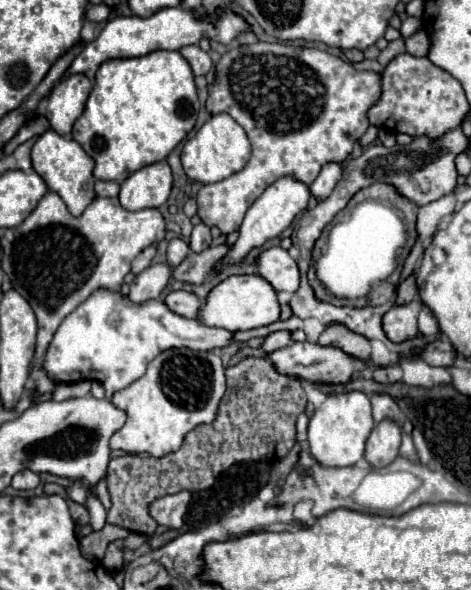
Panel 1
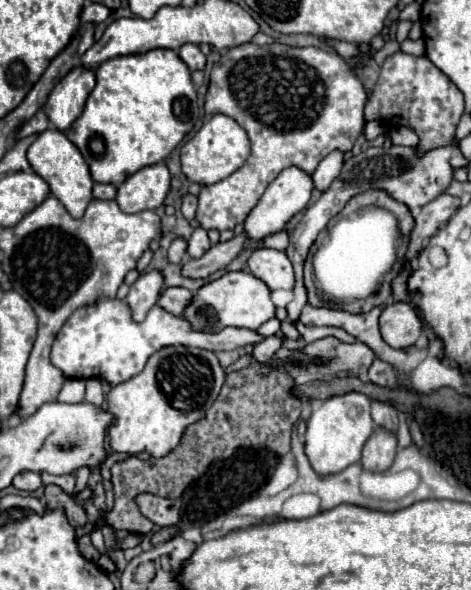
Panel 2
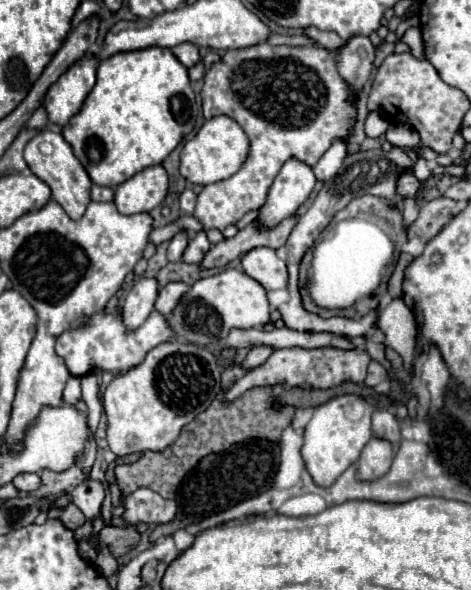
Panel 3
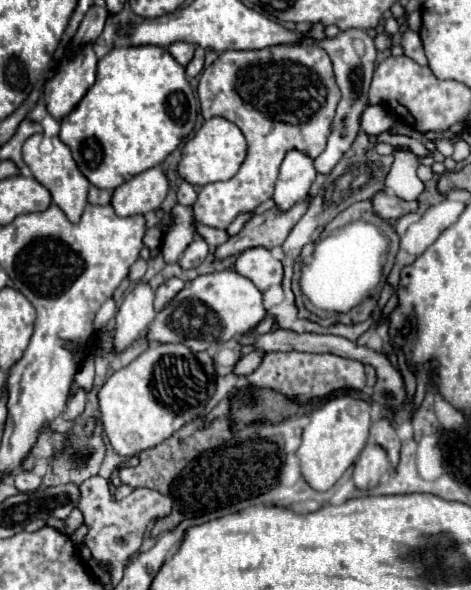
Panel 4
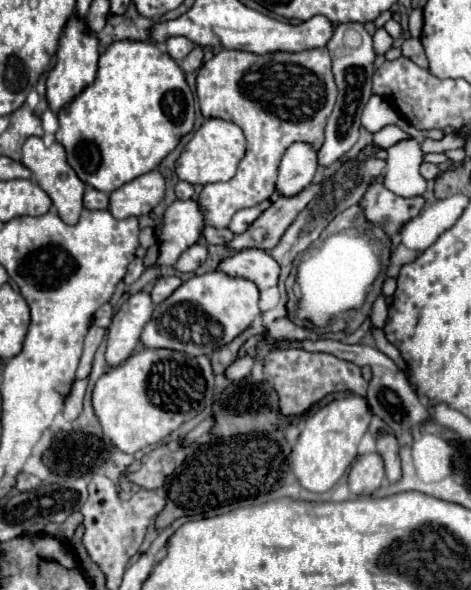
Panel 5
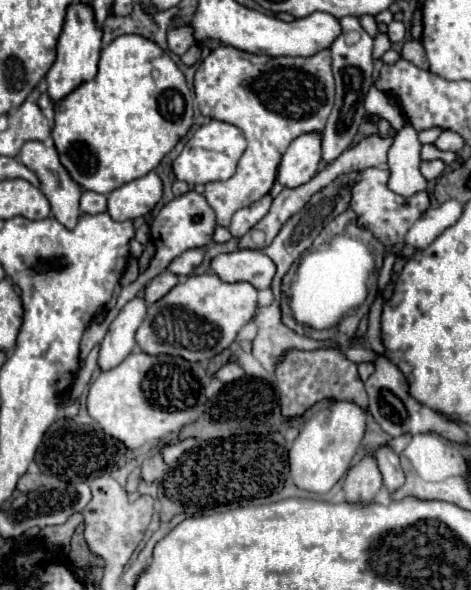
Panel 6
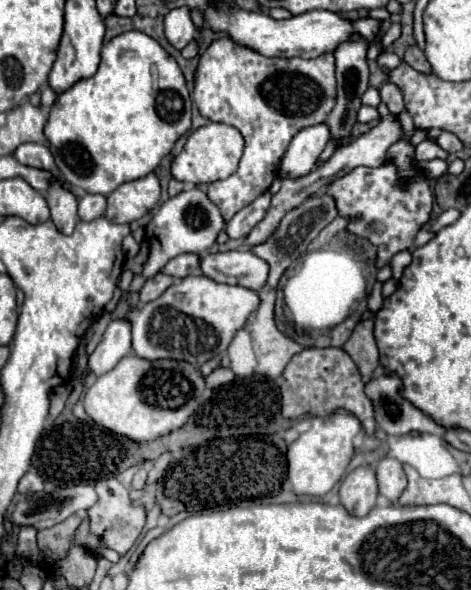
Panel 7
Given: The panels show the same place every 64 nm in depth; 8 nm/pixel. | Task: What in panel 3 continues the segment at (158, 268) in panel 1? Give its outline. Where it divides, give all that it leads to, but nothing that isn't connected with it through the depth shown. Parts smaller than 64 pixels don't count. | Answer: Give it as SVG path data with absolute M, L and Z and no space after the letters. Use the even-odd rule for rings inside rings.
M138 278L136 284L130 288L124 306L120 310L122 322L128 332L134 332L144 324L144 320L150 316L154 302L158 296L158 286L154 278Z

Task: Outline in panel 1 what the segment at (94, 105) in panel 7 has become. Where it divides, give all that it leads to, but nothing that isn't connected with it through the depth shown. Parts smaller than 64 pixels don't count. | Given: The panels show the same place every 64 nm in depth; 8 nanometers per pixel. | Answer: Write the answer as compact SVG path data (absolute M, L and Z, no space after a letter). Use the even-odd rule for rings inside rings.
M156 50L138 58L106 60L96 72L96 84L88 96L84 114L74 122L72 138L94 160L94 178L120 184L132 172L148 164L166 160L166 156L178 146L178 142L194 128L198 110L200 104L194 86L194 74L180 52Z

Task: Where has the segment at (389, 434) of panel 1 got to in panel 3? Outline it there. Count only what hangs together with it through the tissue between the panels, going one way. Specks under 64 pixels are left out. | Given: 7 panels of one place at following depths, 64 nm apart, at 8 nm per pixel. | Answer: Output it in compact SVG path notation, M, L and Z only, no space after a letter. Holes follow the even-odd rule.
M370 438L370 442L364 446L356 468L358 468L358 478L362 482L374 482L382 478L394 460L394 450L392 444L380 438Z

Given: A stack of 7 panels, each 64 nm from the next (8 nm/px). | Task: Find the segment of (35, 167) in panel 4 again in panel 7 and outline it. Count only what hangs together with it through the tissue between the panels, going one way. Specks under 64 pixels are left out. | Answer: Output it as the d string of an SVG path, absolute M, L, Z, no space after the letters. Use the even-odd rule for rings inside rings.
M20 144L20 148L16 148L16 152L12 154L18 162L26 164L26 166L36 166L36 168L46 168L52 170L54 174L58 174L56 166L54 166L54 158L50 154L50 150L44 144ZM56 182L46 192L46 200L48 200L50 214L52 214L52 222L56 224L58 232L72 234L74 226L78 222L78 214L76 214L78 200L74 198L74 194L70 194L68 190L64 190L60 186L60 182Z

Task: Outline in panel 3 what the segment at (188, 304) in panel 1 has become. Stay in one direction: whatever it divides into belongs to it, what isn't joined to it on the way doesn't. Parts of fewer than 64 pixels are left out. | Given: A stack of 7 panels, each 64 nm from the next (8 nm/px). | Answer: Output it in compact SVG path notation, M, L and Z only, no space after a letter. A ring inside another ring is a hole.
M168 282L164 288L160 288L160 292L158 292L158 300L156 300L156 304L154 304L154 308L160 312L160 314L170 314L172 310L174 310L174 306L178 304L178 300L180 300L180 296L184 294L184 292L188 292L188 284L184 284L184 282Z

